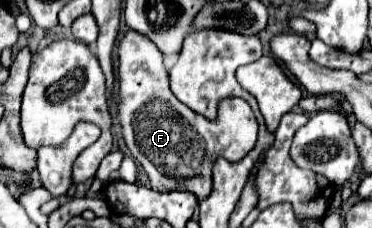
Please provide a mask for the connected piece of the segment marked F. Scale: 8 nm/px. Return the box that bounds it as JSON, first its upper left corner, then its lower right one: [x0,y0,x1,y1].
[119,31,257,199]

